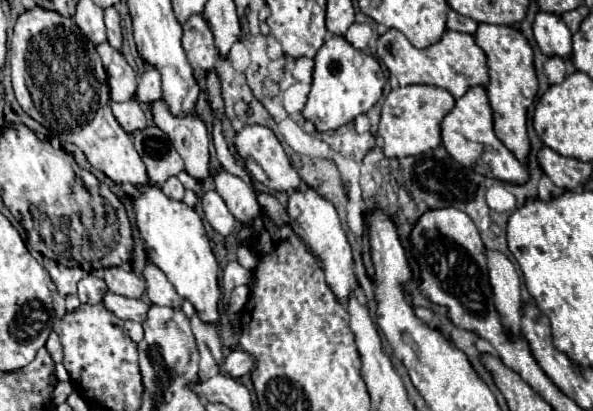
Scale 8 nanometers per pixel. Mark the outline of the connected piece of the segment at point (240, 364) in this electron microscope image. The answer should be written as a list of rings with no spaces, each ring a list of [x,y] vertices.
[[[233,350],[227,358],[225,358],[225,372],[233,378],[241,378],[245,374],[251,372],[253,368],[253,356],[243,352],[243,350]]]

